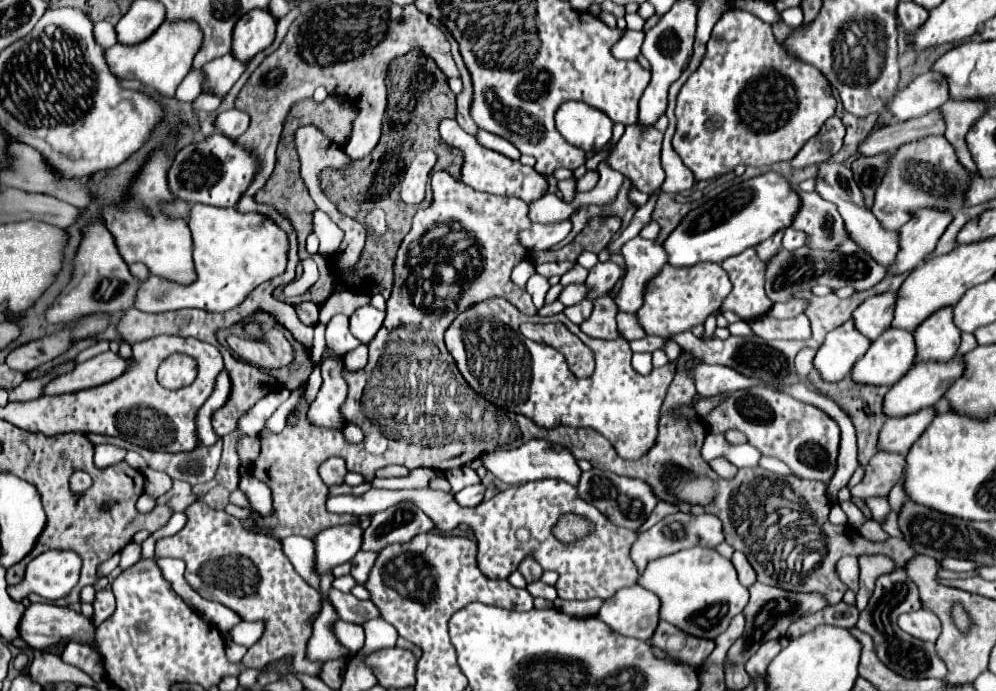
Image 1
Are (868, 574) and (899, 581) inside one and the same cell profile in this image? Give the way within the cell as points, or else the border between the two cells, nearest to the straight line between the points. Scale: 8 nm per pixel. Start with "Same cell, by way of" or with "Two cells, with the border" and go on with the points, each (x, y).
Two cells, with the border (860, 611), (864, 610), (868, 604), (874, 592), (876, 581), (881, 576), (887, 575), (897, 568)

